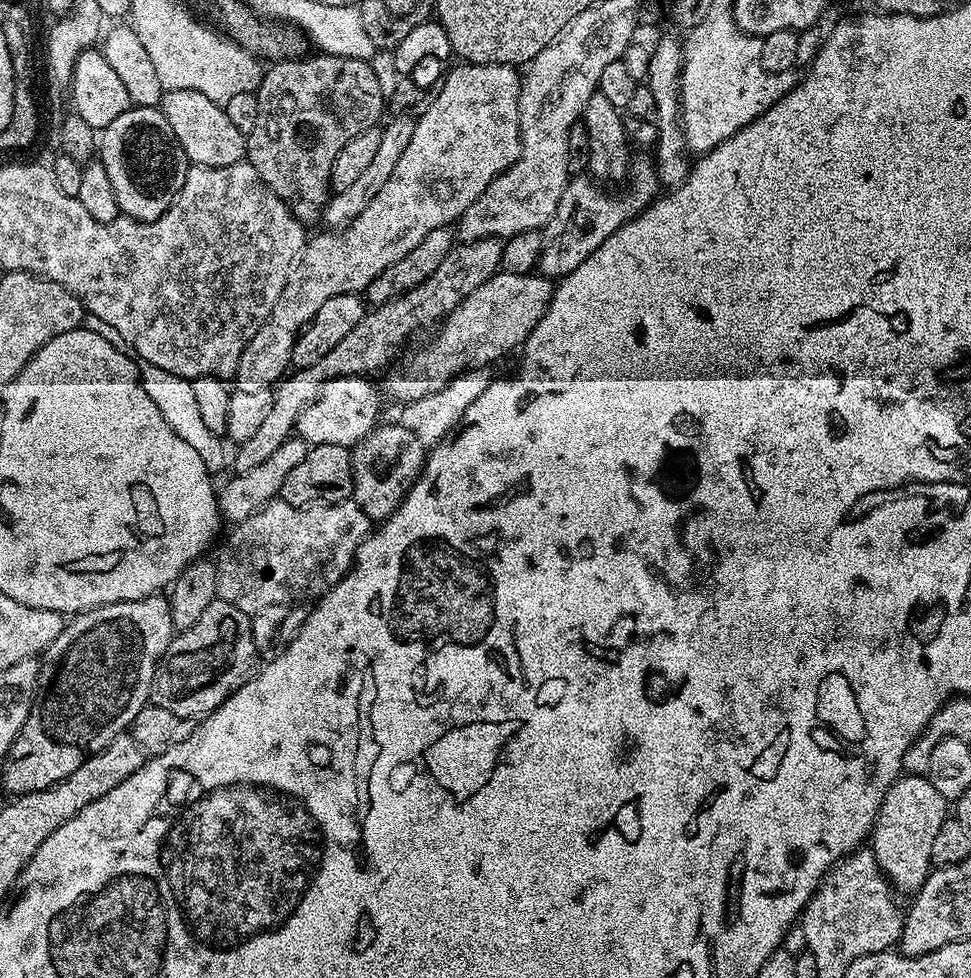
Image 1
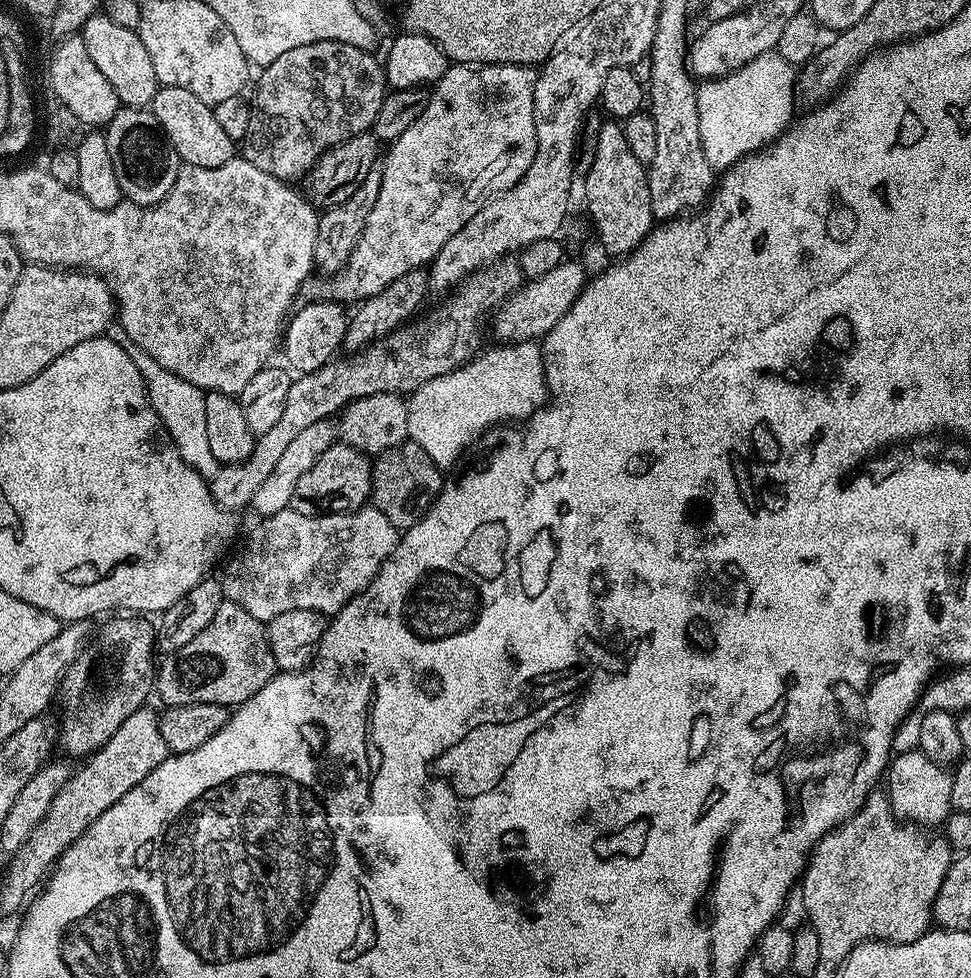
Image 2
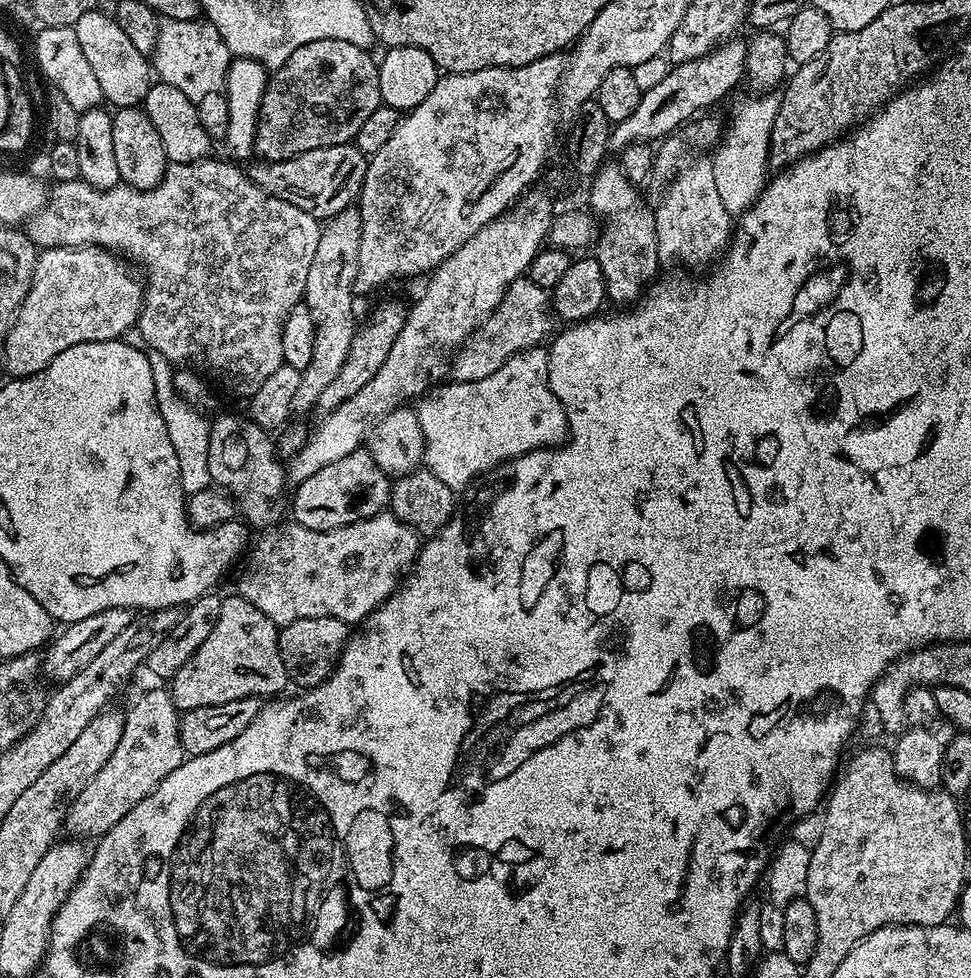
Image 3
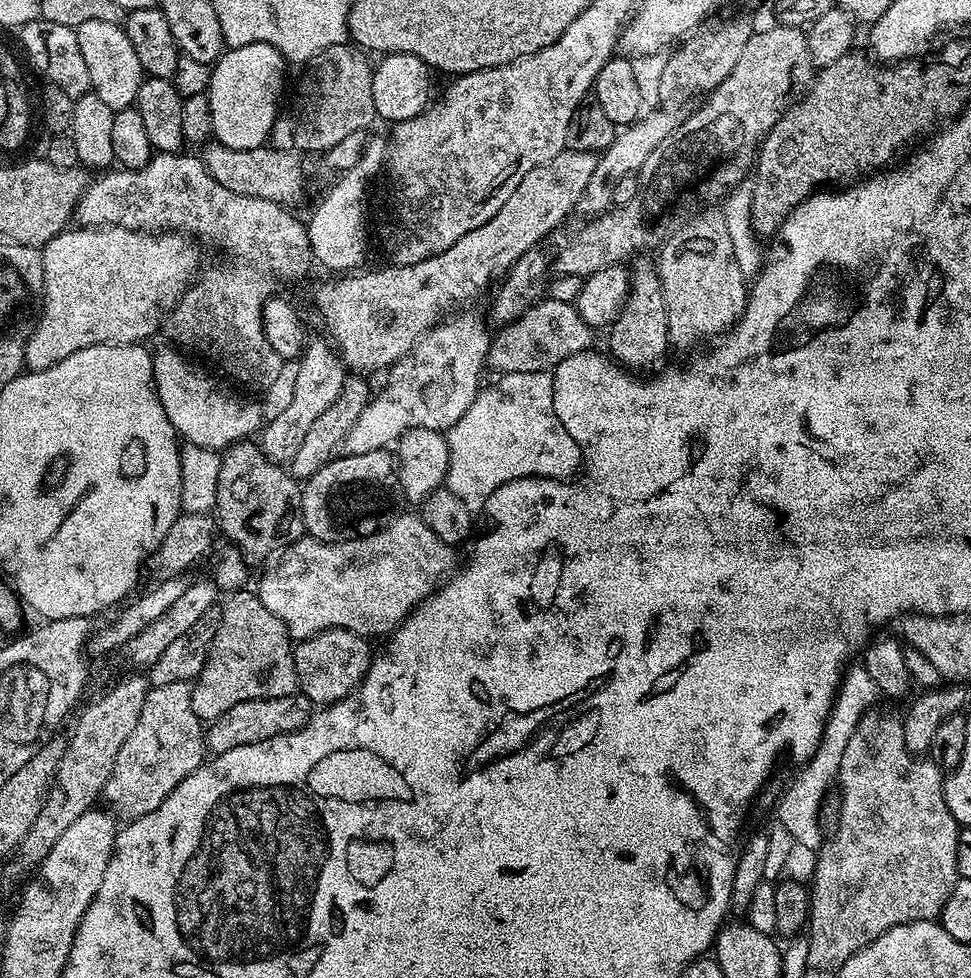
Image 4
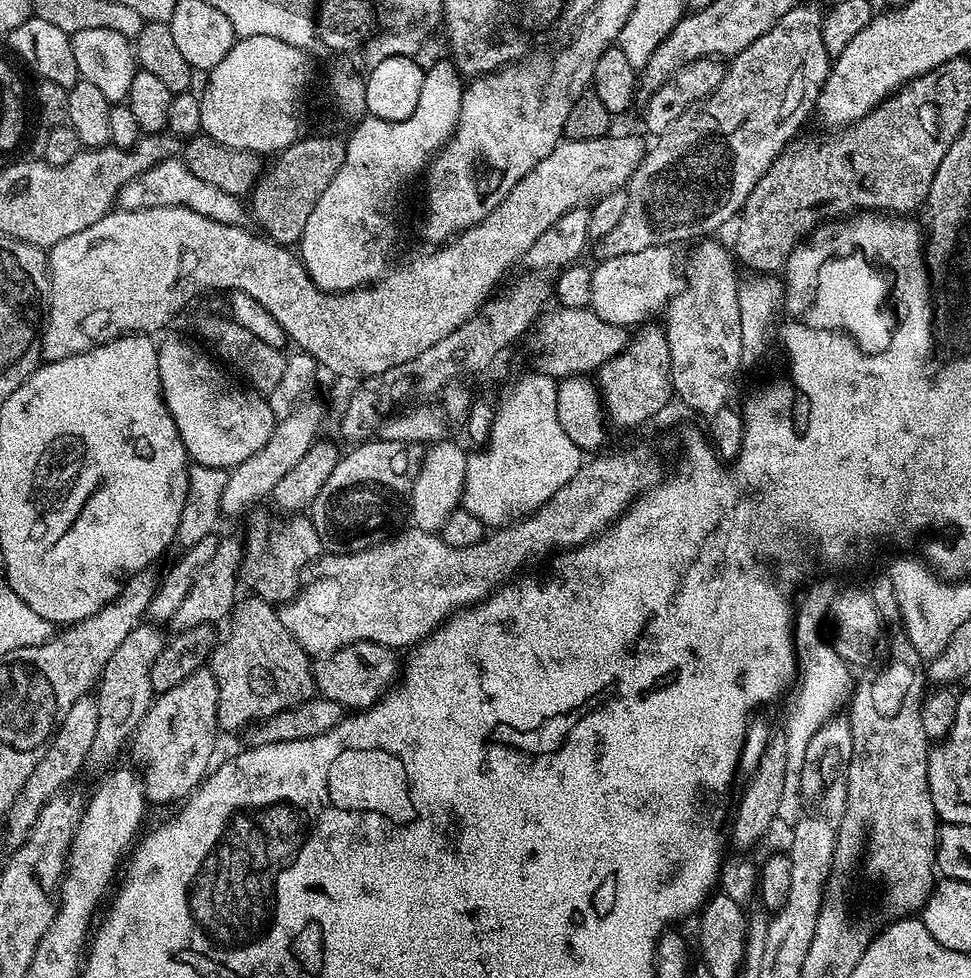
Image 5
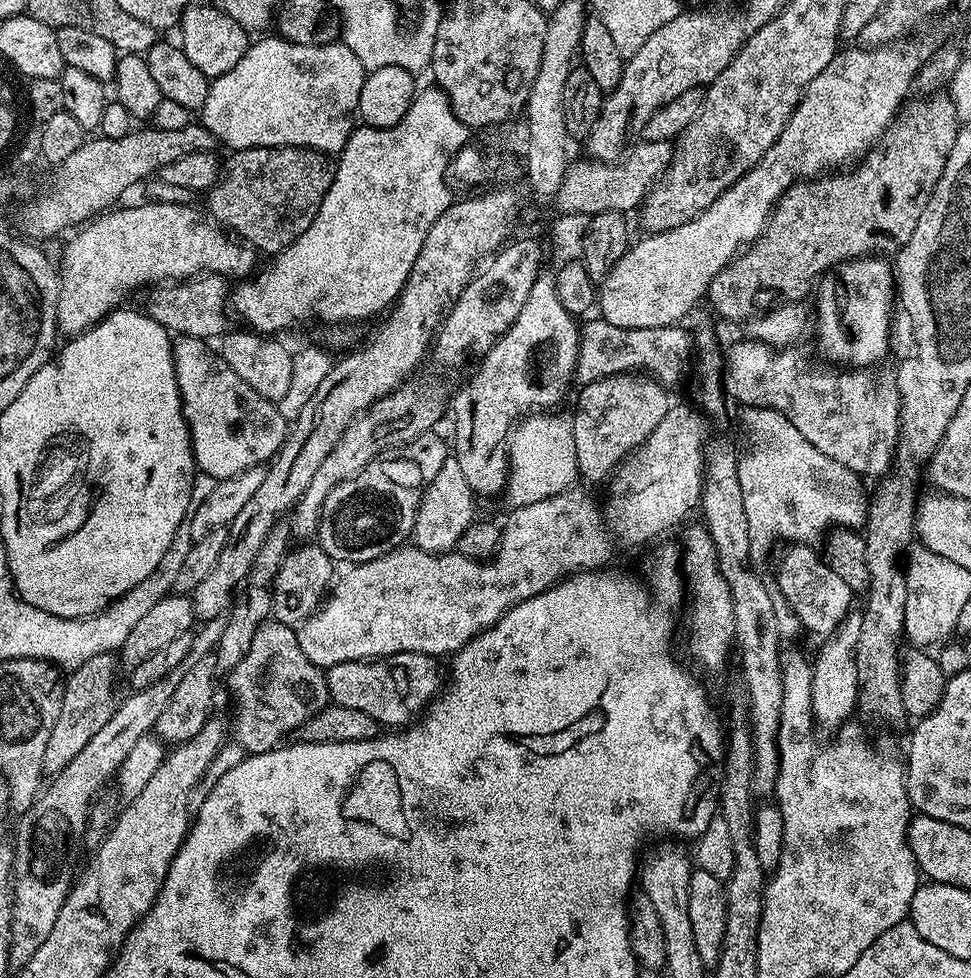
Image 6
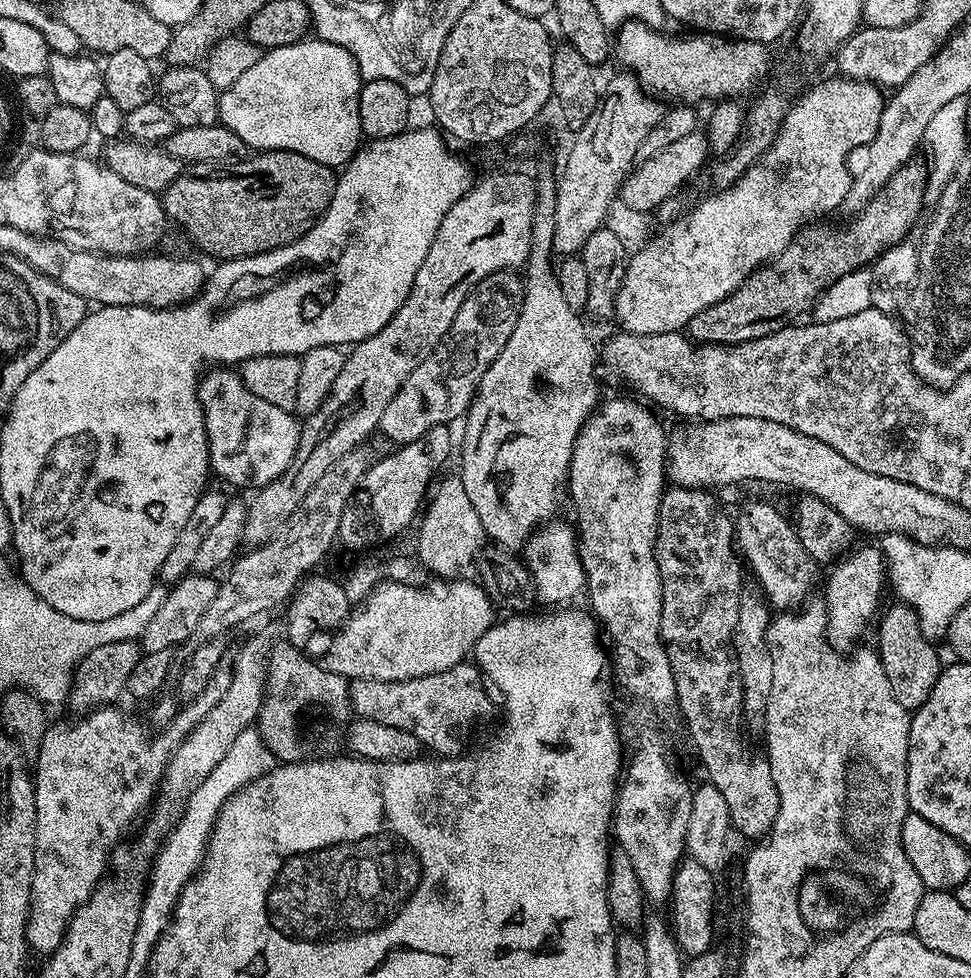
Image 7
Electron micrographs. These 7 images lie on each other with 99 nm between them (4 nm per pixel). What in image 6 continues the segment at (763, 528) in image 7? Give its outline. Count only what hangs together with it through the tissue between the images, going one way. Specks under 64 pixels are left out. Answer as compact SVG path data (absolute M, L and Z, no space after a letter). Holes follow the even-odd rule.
M806 544L785 547L784 557L780 560L780 583L789 606L805 629L812 632L831 633L849 615L854 593L838 574L834 574L831 563L820 561L816 548Z

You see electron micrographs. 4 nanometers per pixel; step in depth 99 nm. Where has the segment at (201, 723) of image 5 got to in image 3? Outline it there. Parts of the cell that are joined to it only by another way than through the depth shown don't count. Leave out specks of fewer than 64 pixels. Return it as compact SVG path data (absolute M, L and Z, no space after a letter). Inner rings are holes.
M167 687L152 688L149 692L142 693L133 702L132 709L127 709L124 718L122 742L118 742L114 754L106 758L106 766L102 766L102 770L98 770L98 774L94 774L94 778L86 782L82 794L78 794L78 798L74 798L68 808L62 828L65 833L69 832L72 835L69 837L84 838L80 836L92 835L93 838L99 838L103 836L115 824L122 822L122 818L126 818L126 814L130 814L130 810L134 810L134 806L138 806L138 802L142 802L146 794L153 792L164 781L166 774L174 774L174 770L178 770L178 766L186 759L180 737L180 718L181 713L174 706L171 691Z

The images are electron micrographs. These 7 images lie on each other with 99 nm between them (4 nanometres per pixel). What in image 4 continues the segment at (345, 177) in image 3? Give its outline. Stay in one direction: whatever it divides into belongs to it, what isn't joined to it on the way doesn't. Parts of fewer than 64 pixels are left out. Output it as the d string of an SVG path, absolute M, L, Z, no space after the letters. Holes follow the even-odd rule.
M209 142L203 145L202 159L206 170L216 182L222 182L226 190L234 190L234 194L242 194L250 198L266 198L266 202L274 202L285 206L293 206L300 200L304 192L304 168L300 165L301 157L295 152L283 152L280 148L265 146L254 150L234 150L225 144Z

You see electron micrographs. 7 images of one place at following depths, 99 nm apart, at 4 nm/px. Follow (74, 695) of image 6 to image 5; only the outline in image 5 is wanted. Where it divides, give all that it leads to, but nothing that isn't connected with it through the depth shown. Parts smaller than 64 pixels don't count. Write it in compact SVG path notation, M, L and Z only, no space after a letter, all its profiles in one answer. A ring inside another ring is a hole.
M91 695L78 698L78 702L74 702L74 706L70 706L66 718L62 718L58 730L48 741L46 754L42 754L42 758L34 766L30 778L26 778L26 786L22 786L18 798L14 798L14 806L10 806L8 819L3 821L4 840L9 844L9 849L14 850L18 846L22 846L22 842L30 834L34 822L38 822L38 814L42 810L42 806L46 806L46 802L50 802L50 798L54 798L57 792L67 789L71 785L68 783L79 774L80 767L85 767L90 754L90 746L94 746L94 734L97 730L98 706L95 699Z

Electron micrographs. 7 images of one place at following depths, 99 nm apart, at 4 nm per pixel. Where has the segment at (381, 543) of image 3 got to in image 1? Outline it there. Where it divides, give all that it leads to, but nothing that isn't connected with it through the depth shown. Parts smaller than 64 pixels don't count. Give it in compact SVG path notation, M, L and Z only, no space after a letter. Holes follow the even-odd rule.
M277 498L264 505L253 516L247 516L242 523L235 525L231 530L233 532L229 534L228 541L220 548L220 560L217 559L215 561L216 573L218 574L218 596L219 599L238 606L238 610L255 614L261 612L263 608L269 608L275 604L291 605L293 603L292 600L298 599L299 596L304 600L310 599L311 596L313 598L323 596L328 589L334 587L352 569L352 561L356 558L358 546L369 534L370 521L364 511L357 506L356 501L351 498L343 500L341 504L321 502L319 504L307 504L304 508L295 508L286 501Z

